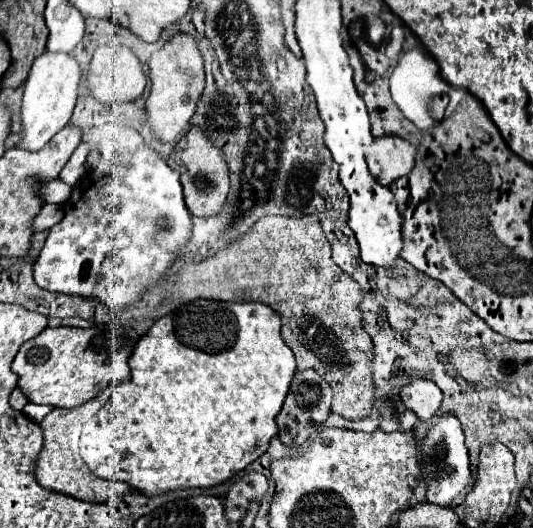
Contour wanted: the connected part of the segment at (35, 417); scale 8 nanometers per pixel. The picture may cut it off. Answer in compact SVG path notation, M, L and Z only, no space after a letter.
M27 403L25 405L25 409L23 409L23 413L31 419L31 421L35 421L35 423L39 423L49 411L51 411L53 407L51 405L35 405L35 403Z

